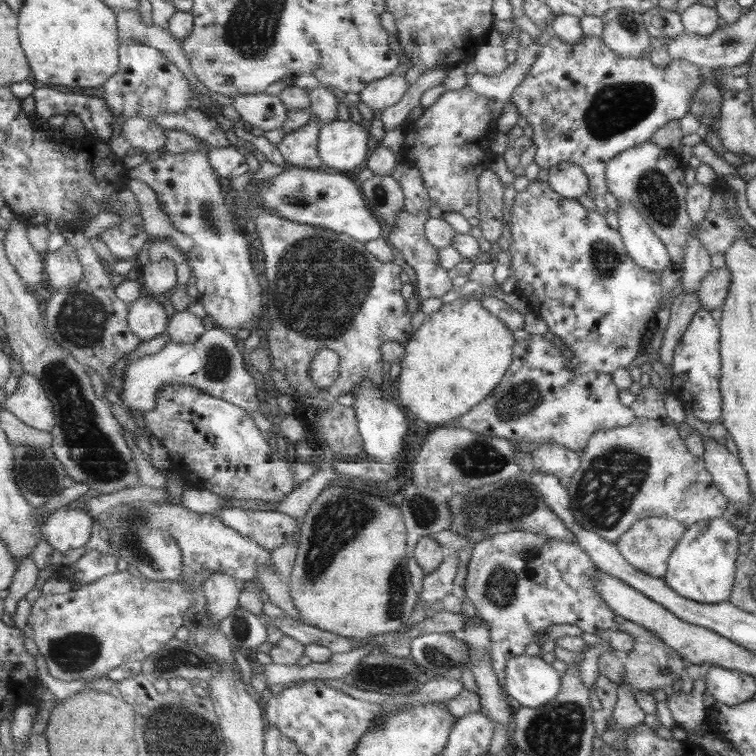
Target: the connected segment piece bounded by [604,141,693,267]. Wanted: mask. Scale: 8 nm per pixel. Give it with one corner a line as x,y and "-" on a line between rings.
643,142
622,150
605,163
605,186
617,202
628,202
637,209
646,225
665,246
673,267
683,260
687,237
693,223
685,206
687,186
683,181
685,162
675,157
671,149
662,149
652,142

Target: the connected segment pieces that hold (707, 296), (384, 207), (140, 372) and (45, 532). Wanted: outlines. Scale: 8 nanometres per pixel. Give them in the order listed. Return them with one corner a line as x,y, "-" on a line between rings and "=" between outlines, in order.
725,266
712,268
700,280
696,288
696,297
701,309
711,311
720,308
729,286
729,270
=
374,175
361,184
364,197
372,213
392,223
405,206
406,196
393,175
=
216,325
204,333
193,344
183,344
169,340
163,350
157,354
148,354
131,361
124,367
124,391
120,398
126,408
138,409
145,414
155,410
160,390
168,384
194,386
215,398
222,398
243,407
254,418
256,426
264,433
273,430
271,419
265,418
259,410
262,393
255,384
255,378
249,374
245,363
247,353
241,342
227,333
225,328
=
58,509
49,516
42,528
42,536
60,552
83,548
91,540
95,519
80,509

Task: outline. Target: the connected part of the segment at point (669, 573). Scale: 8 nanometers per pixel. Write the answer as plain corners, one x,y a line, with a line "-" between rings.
724,516
706,519
705,521
695,522
693,525
685,528
683,536
681,536
679,542
673,547
668,556
667,570
662,577
673,593
679,594
679,596
693,602
712,604
728,600
736,570
734,562
741,546
737,542
740,527
735,528
727,519

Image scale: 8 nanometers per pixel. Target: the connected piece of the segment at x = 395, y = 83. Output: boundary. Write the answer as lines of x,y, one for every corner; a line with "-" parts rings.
396,72
380,81
372,82
359,97
378,115
387,107
397,105
406,96
410,86
406,75
400,76

